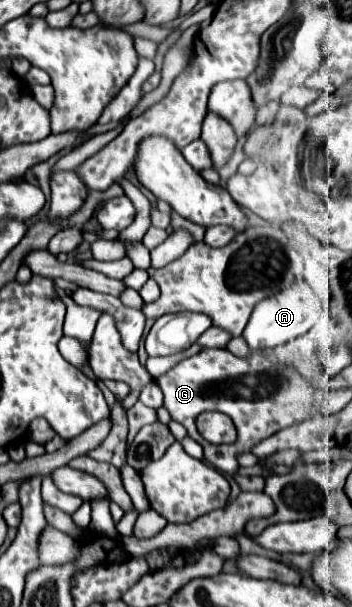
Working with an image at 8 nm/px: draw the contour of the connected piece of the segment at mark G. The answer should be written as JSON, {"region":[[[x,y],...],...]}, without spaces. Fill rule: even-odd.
{"region":[[[204,348],[200,354],[180,360],[166,374],[158,376],[156,384],[164,392],[164,408],[170,412],[172,420],[180,422],[188,430],[188,436],[204,448],[208,464],[232,478],[238,478],[236,458],[242,452],[250,452],[252,446],[286,426],[312,418],[318,392],[326,386],[326,382],[310,384],[310,380],[306,380],[292,364],[274,358],[272,352],[252,352],[248,358],[238,358],[224,348]],[[206,410],[224,412],[234,420],[238,430],[238,440],[234,444],[210,444],[198,436],[194,420]]]}

